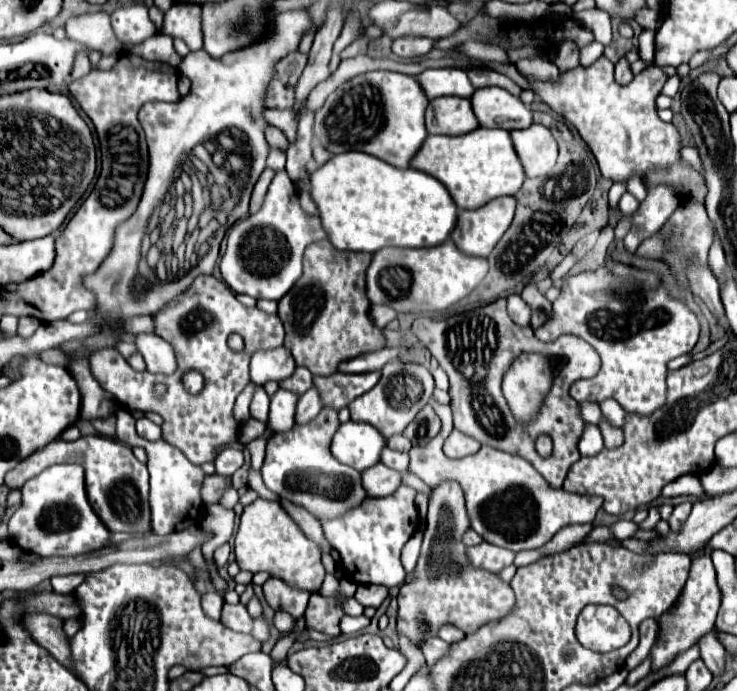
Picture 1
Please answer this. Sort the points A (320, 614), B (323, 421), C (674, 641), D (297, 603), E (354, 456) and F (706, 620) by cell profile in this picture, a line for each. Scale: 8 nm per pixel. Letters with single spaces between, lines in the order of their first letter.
A
B
C F
D
E

